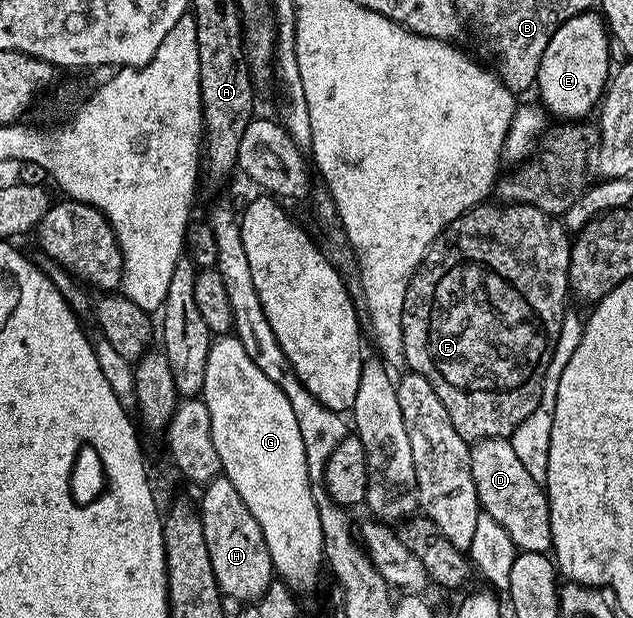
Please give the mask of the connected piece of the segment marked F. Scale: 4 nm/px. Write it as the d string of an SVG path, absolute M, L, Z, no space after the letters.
M485 201L479 207L472 207L453 221L440 236L428 246L428 252L412 275L406 289L406 305L402 305L402 345L404 361L409 372L426 377L430 385L434 385L434 393L438 393L438 401L446 405L446 413L450 413L450 421L454 421L454 429L458 429L458 437L462 437L471 445L479 439L508 439L538 409L538 401L542 397L546 369L550 365L550 357L554 353L554 345L558 341L558 333L562 329L562 321L566 314L564 302L570 299L568 286L568 266L572 252L572 239L564 230L559 218L546 214L542 209L531 207L525 203L501 205L496 201Z

